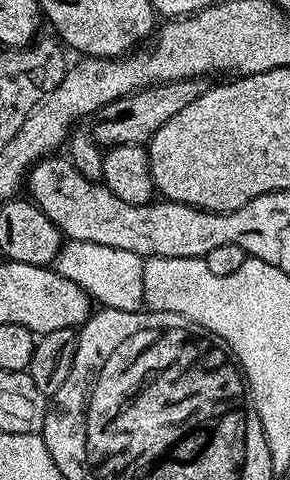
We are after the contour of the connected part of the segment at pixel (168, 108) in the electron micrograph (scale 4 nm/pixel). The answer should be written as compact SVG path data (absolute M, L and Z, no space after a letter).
M184 79L170 83L156 83L153 87L144 87L141 91L131 93L127 97L119 97L107 105L96 116L97 124L91 127L91 134L102 148L118 147L119 145L148 144L175 113L180 113L186 105L191 105L195 97L199 97L207 89L201 79Z

